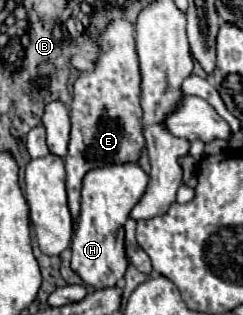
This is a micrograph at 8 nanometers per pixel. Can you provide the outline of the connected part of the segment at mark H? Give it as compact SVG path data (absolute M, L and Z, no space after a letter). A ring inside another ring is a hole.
M138 162L92 168L82 180L82 210L72 238L72 270L94 290L116 286L128 268L124 252L124 222L146 190L148 174Z

